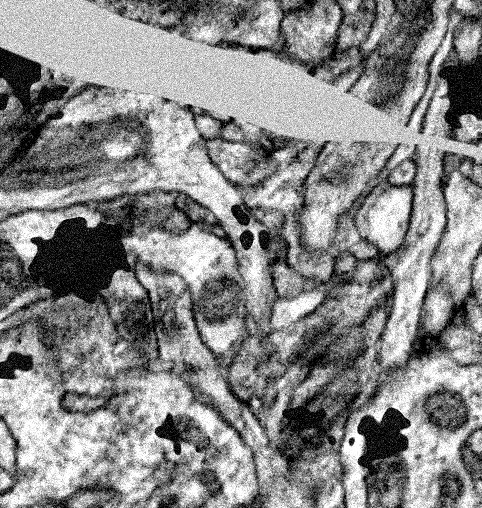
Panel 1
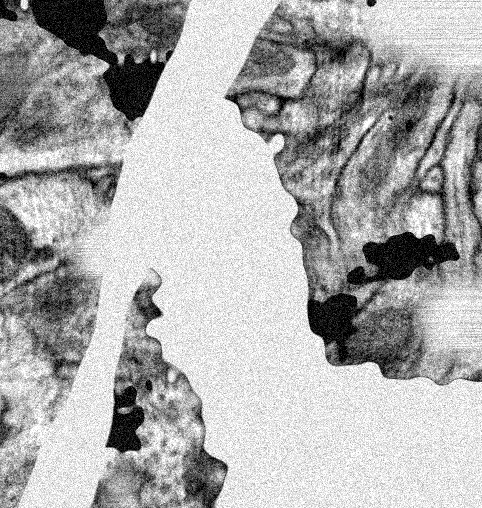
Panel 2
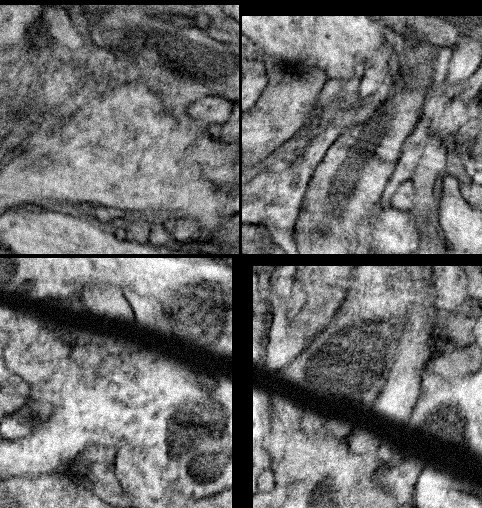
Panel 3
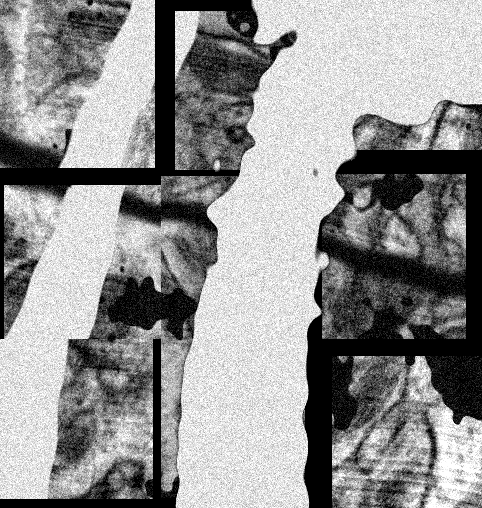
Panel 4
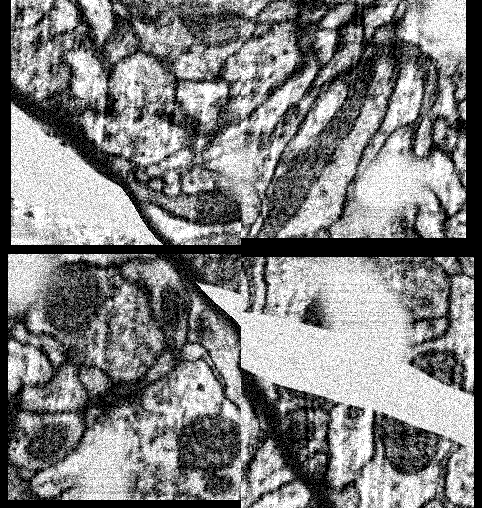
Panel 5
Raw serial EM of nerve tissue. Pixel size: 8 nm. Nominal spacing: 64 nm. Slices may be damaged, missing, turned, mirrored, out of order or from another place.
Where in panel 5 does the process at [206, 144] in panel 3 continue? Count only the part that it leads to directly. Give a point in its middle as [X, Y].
[204, 102]

